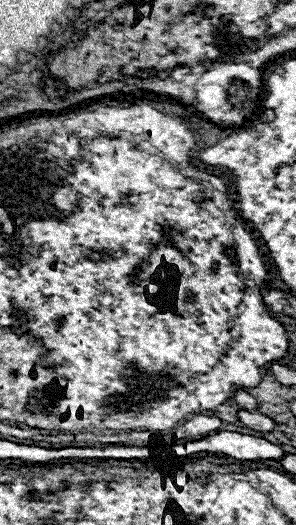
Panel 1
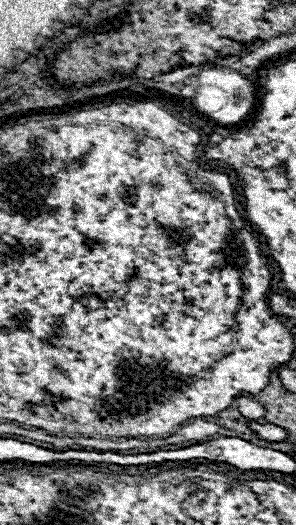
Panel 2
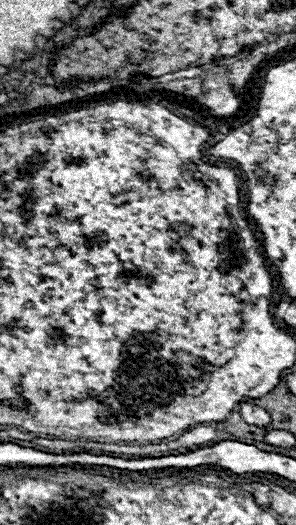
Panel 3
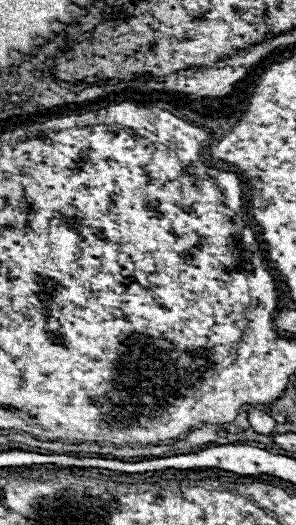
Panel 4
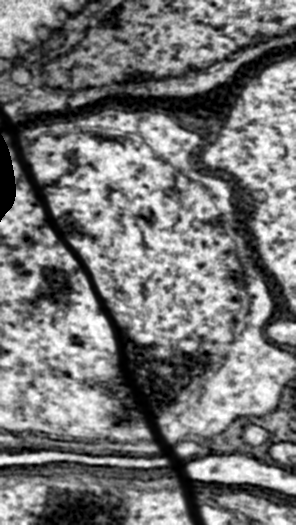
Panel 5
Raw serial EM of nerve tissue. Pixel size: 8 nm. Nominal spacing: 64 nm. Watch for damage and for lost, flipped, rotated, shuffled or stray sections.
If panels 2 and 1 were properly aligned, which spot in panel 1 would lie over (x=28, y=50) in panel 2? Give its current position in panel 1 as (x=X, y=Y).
(x=29, y=53)

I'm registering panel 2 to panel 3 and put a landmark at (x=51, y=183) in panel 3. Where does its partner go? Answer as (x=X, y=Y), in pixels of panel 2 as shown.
(x=52, y=185)

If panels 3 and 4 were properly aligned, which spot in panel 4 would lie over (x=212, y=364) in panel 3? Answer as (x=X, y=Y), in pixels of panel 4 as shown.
(x=214, y=362)

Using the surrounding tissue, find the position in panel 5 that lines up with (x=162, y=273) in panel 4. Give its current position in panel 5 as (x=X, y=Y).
(x=148, y=280)

